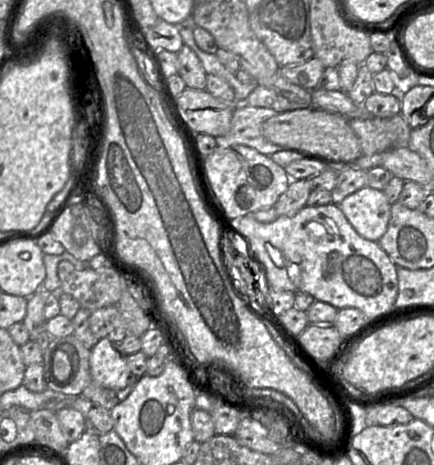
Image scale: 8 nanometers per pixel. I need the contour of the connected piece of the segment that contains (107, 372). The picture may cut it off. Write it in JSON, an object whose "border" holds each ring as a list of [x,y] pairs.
{"border":[[[106,338],[99,339],[91,349],[89,365],[93,381],[101,387],[122,390],[128,384],[130,370],[126,357]]]}

